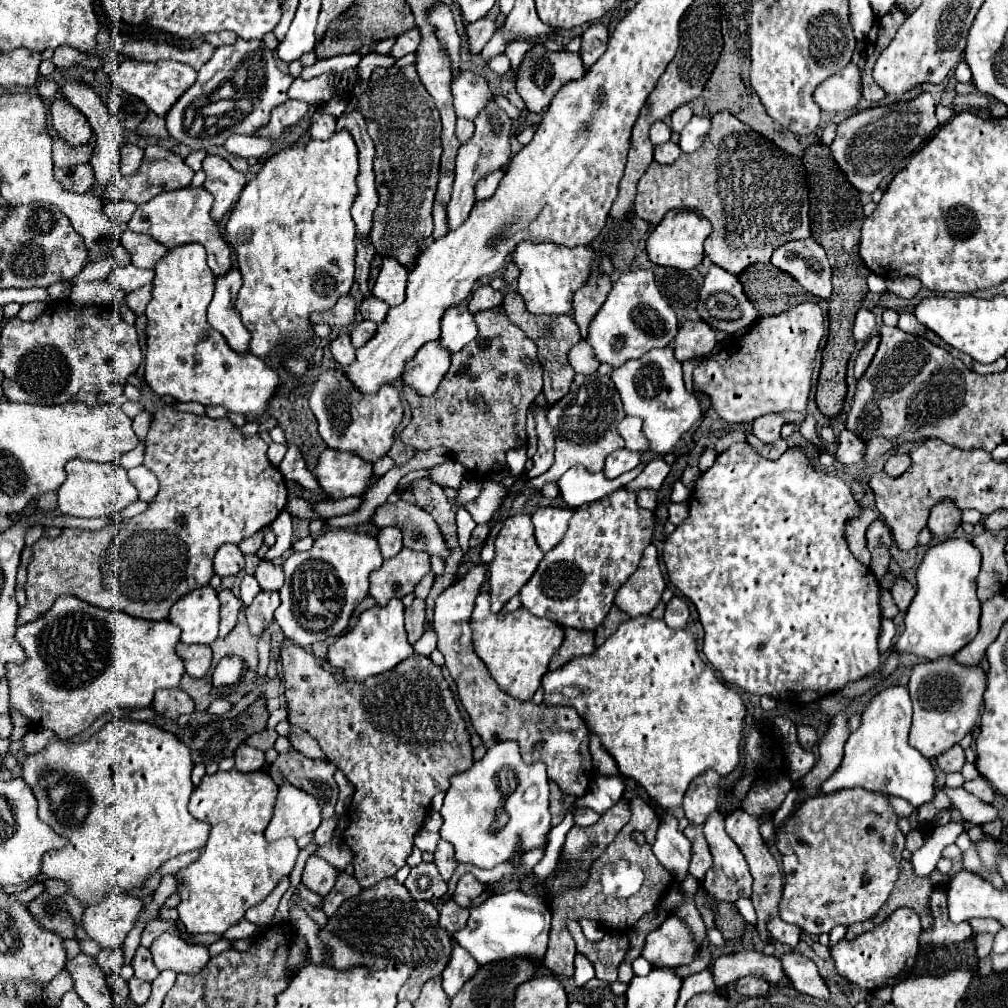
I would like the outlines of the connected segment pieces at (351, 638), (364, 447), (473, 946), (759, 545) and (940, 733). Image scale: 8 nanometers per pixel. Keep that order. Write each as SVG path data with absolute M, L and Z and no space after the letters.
M395 600L389 606L373 606L365 610L359 618L359 624L347 634L339 636L327 652L327 662L339 670L343 670L347 680L367 680L381 672L395 668L399 662L413 654L413 646L407 642L407 632L403 624L403 602Z
M343 370L323 372L311 388L311 410L319 420L319 434L329 448L349 450L367 462L383 458L395 440L395 430L403 420L403 404L395 386L383 386L377 394L361 394L349 380L343 378Z
M511 890L503 894L493 894L479 906L471 908L467 926L453 934L455 942L463 946L479 964L493 960L503 960L511 956L527 956L541 960L547 950L547 918L549 912L541 902L542 893L525 894L521 890Z
M735 442L725 452L721 452L715 460L715 464L703 472L697 480L695 490L689 496L689 516L667 536L663 544L663 562L669 564L669 580L681 590L685 598L689 598L697 612L699 620L705 630L705 644L703 652L707 660L717 668L725 682L735 684L751 694L767 694L779 702L787 702L791 706L803 708L801 704L817 702L841 688L845 688L849 682L861 680L865 676L875 674L881 666L881 656L877 650L877 638L879 638L879 624L881 624L881 610L879 610L879 598L881 598L881 586L873 572L863 566L849 550L845 540L845 522L851 518L861 516L861 504L853 498L849 486L827 472L819 472L807 456L807 450L803 446L787 448L787 452L779 460L765 460L757 454L757 450L749 442Z
M951 656L917 664L909 682L913 702L913 726L909 734L911 746L917 748L925 758L937 758L955 746L975 726L983 704L985 686L985 672L979 666L961 666L953 662Z

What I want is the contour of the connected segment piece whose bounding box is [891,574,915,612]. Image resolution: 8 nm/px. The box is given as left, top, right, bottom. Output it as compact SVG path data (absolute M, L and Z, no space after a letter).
M899 574L899 578L897 578L897 582L895 582L891 594L893 594L893 598L895 598L899 610L901 610L901 612L907 612L911 600L913 600L913 596L915 596L915 588Z

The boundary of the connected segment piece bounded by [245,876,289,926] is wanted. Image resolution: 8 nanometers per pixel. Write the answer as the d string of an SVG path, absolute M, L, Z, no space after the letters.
M289 876L283 878L283 880L275 886L275 890L273 890L261 904L249 908L247 914L245 914L245 918L247 918L249 922L257 924L257 926L269 926L271 920L273 920L273 914L275 914L275 910L277 910L277 906L279 906L279 902L281 902L281 898L283 898L283 894L287 892L287 888L289 888Z

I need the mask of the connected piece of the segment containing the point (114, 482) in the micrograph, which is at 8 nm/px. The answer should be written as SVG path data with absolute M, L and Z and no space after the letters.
M71 460L65 466L67 478L57 490L57 512L67 516L79 518L93 518L93 516L113 516L123 512L131 502L139 500L137 488L129 482L127 470L119 464L101 464L89 460Z

